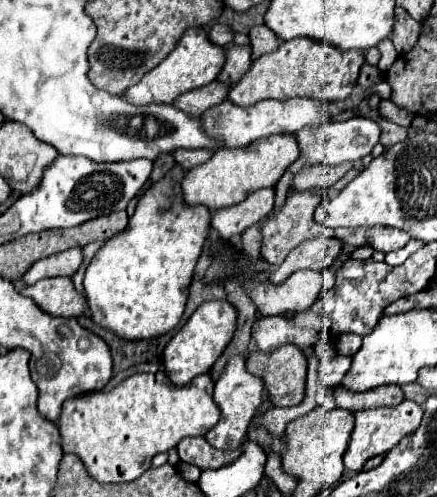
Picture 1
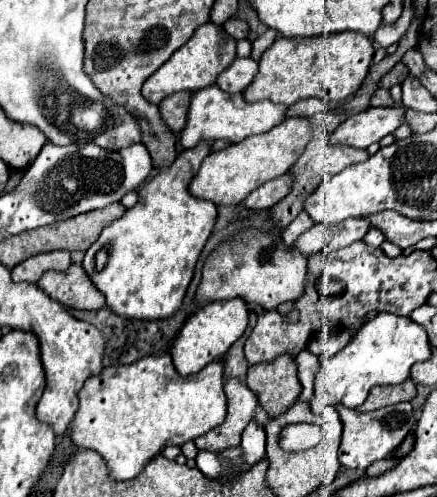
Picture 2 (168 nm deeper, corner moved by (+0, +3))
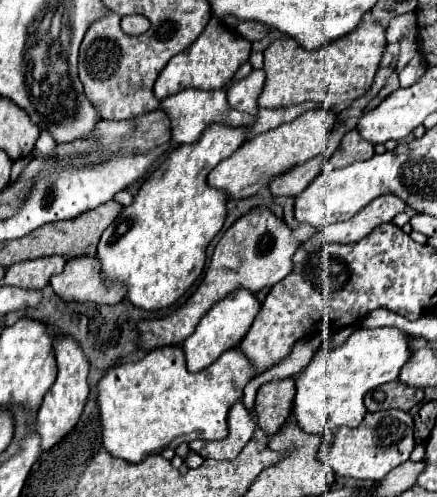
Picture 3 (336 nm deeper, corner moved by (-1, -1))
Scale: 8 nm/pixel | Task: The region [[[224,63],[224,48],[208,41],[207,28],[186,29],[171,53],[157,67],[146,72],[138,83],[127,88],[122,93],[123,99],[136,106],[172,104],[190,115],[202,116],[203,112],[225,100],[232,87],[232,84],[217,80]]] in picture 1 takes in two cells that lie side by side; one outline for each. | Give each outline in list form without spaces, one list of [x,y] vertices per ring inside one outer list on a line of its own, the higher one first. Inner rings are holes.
[[[207,28],[186,29],[171,53],[157,67],[146,72],[138,83],[127,88],[122,93],[123,99],[136,106],[150,105],[151,103],[173,104],[179,95],[217,80],[224,63],[224,48],[208,41]]]
[[[215,80],[204,87],[179,95],[172,105],[188,111],[190,115],[202,116],[203,112],[225,100],[231,87],[232,84]]]

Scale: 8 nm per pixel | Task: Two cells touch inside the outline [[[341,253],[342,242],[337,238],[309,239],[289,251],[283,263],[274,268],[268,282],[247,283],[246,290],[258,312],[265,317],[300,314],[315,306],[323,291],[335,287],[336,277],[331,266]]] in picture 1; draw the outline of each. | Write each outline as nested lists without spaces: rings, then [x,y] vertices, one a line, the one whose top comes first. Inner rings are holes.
[[[317,237],[300,243],[289,251],[283,263],[276,266],[268,283],[279,285],[300,270],[326,270],[342,253],[342,242],[337,238]]]
[[[300,270],[285,279],[279,285],[272,283],[250,282],[246,284],[246,290],[253,298],[254,305],[261,315],[265,317],[288,316],[300,314],[315,306],[323,291],[335,287],[336,277],[333,270]]]

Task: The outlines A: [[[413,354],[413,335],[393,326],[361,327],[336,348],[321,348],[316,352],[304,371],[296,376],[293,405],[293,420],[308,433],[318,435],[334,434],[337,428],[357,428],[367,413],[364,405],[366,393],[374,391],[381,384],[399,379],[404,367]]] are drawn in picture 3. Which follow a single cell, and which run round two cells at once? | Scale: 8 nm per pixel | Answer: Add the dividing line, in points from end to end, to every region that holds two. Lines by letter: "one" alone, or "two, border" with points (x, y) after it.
A: one

